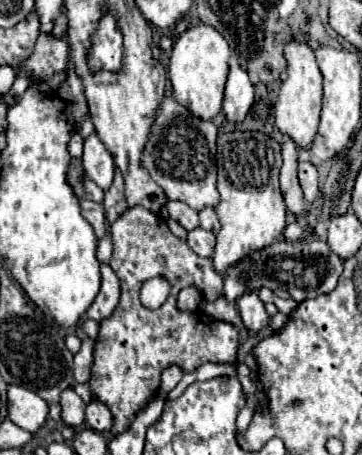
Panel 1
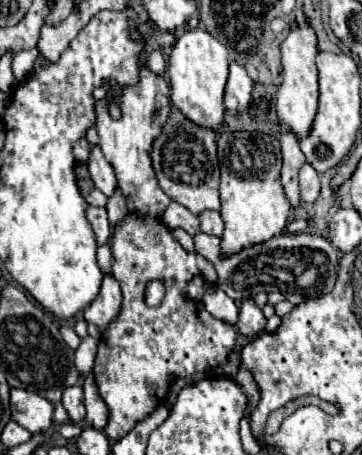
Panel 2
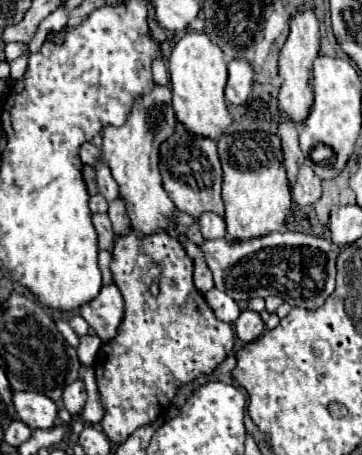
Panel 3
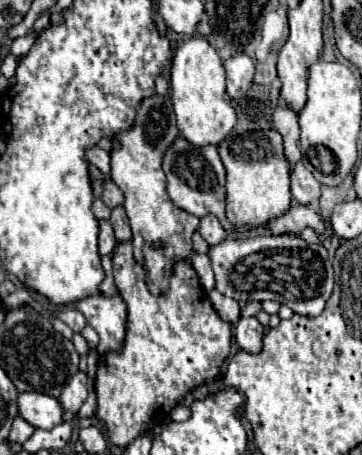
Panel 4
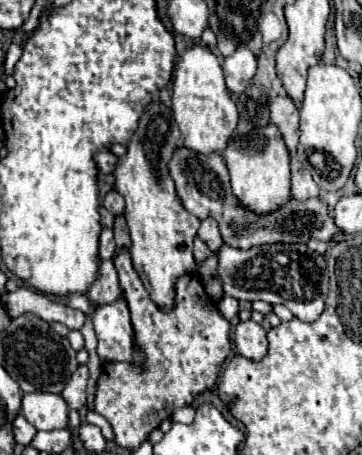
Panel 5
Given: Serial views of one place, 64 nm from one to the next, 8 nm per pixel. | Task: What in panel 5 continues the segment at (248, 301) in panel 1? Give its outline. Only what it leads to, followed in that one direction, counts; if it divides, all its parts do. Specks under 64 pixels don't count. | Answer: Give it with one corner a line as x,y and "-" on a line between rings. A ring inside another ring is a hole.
240,322
234,330
234,344
236,344
236,352
248,360
262,360
268,352
268,338
266,338
266,330
252,322

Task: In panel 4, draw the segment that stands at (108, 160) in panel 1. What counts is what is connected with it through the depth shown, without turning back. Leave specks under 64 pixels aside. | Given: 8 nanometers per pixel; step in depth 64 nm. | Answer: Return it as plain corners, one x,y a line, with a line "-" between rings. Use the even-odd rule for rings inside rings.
112,180
104,182
102,202
104,202
108,208
116,208
116,206
122,206
122,204
124,204
124,196
122,196
120,188
116,188
116,184
114,184

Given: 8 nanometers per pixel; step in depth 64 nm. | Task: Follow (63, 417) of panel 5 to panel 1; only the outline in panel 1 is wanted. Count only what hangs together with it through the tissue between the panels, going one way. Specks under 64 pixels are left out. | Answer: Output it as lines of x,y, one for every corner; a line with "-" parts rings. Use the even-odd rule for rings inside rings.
8,386
8,418
16,426
34,434
46,424
48,404
28,388

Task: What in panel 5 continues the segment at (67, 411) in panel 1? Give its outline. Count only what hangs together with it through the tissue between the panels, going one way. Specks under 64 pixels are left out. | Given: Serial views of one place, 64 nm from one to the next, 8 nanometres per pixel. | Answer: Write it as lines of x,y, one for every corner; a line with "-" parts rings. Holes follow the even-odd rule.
80,364
76,368
76,372
72,374
70,382
66,384
64,392
62,392
62,398
66,400
66,404
74,410
82,410
86,406
86,384
88,384
88,378
90,378
90,370
86,364

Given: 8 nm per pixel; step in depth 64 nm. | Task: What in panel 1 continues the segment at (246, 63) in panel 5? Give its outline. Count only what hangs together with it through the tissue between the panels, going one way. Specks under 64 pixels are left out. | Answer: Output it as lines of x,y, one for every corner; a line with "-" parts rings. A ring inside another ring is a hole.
238,64
230,66
222,110
230,122
242,122
254,102
254,86
248,74

